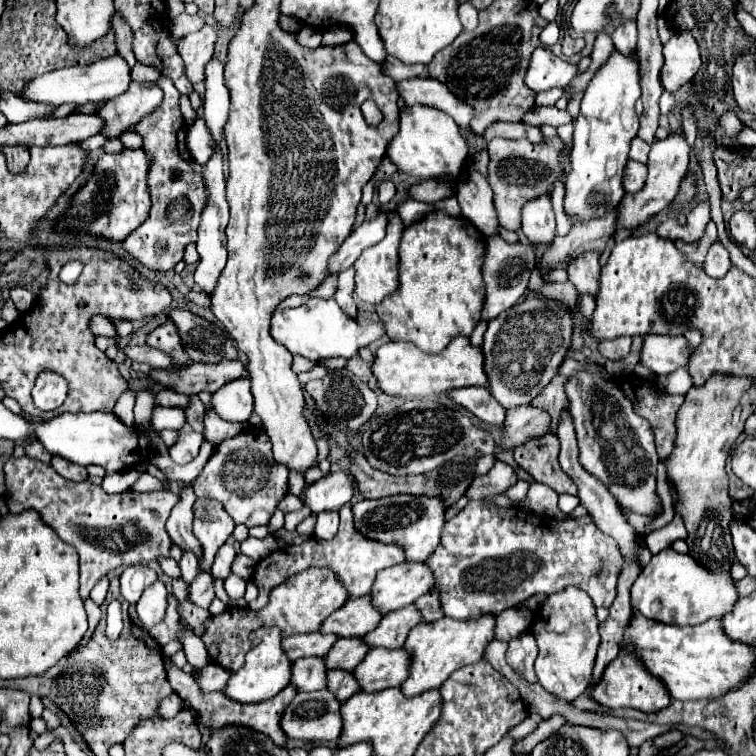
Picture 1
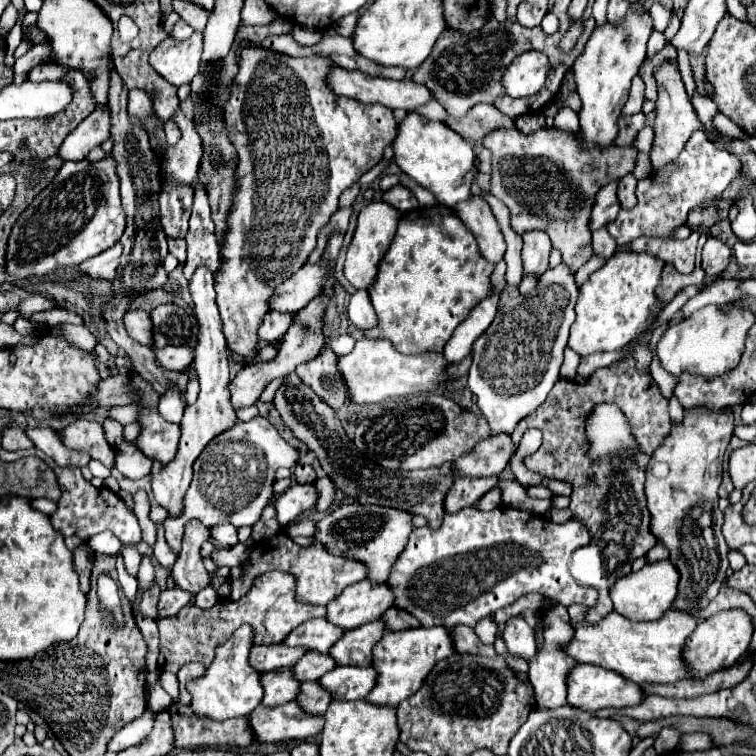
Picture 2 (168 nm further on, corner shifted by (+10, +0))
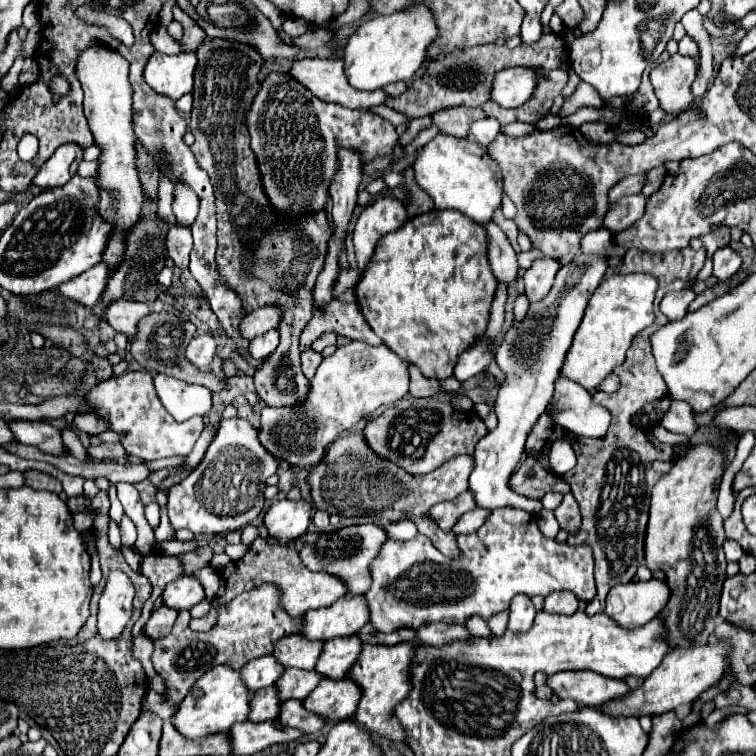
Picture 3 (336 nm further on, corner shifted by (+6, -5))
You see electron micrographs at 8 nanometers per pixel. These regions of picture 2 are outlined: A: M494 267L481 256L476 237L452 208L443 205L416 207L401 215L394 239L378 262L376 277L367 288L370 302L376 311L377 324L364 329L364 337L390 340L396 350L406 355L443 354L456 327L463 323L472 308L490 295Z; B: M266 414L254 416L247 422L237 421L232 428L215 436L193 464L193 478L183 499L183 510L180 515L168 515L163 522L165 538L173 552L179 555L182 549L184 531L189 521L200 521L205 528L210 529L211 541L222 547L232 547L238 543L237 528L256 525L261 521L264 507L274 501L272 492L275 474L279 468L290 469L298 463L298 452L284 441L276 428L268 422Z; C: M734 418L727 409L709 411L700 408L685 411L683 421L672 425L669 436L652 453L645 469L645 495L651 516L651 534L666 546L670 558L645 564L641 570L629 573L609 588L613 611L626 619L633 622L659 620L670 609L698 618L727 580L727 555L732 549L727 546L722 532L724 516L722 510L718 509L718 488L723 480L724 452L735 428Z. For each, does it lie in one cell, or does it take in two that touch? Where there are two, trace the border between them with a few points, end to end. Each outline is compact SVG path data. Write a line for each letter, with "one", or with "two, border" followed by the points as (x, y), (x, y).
A: one
B: two, border (210, 529), (214, 525), (223, 522), (229, 522), (236, 529)
C: two, border (669, 559), (679, 576), (676, 595), (672, 601), (673, 608)

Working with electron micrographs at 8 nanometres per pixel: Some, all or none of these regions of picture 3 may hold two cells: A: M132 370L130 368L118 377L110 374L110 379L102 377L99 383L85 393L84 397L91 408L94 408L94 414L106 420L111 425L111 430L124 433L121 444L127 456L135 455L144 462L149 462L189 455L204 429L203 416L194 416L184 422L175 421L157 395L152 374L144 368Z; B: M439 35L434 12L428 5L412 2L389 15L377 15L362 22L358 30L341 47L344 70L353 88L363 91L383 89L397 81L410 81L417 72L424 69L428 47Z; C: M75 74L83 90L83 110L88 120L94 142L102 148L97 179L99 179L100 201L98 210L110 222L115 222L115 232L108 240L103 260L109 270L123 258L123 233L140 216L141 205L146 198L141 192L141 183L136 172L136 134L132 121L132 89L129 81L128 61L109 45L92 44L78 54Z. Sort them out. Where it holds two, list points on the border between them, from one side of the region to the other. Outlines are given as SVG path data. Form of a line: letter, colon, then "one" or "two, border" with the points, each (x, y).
A: one
B: one
C: one

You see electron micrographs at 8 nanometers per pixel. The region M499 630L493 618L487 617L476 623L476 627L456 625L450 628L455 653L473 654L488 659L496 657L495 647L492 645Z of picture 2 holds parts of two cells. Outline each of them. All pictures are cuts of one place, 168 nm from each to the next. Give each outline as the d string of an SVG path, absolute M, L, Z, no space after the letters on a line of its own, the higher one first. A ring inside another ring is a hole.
M487 617L476 623L475 634L482 643L494 644L497 630L499 630L497 623L494 622L493 618Z
M456 625L450 628L450 633L457 654L473 654L488 659L493 659L497 655L492 644L480 641L480 638L475 634L475 627Z

